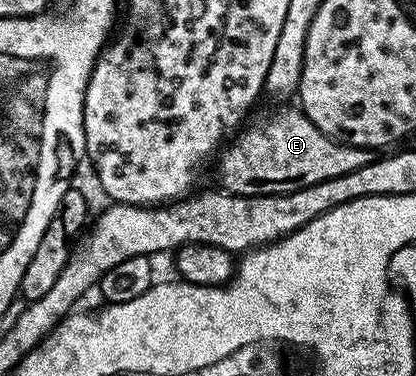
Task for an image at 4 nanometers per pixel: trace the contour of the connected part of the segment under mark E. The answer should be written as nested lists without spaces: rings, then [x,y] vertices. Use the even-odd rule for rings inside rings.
[[[279,107],[279,110],[264,125],[249,126],[250,124],[248,124],[222,150],[223,162],[220,163],[219,169],[223,174],[220,175],[219,181],[223,184],[220,186],[226,192],[236,193],[242,197],[256,197],[270,193],[292,193],[294,189],[309,187],[313,183],[321,183],[325,179],[337,179],[337,175],[349,175],[349,171],[357,171],[357,167],[365,167],[365,163],[372,161],[372,150],[332,141],[304,115],[302,108],[283,108],[287,107]]]

